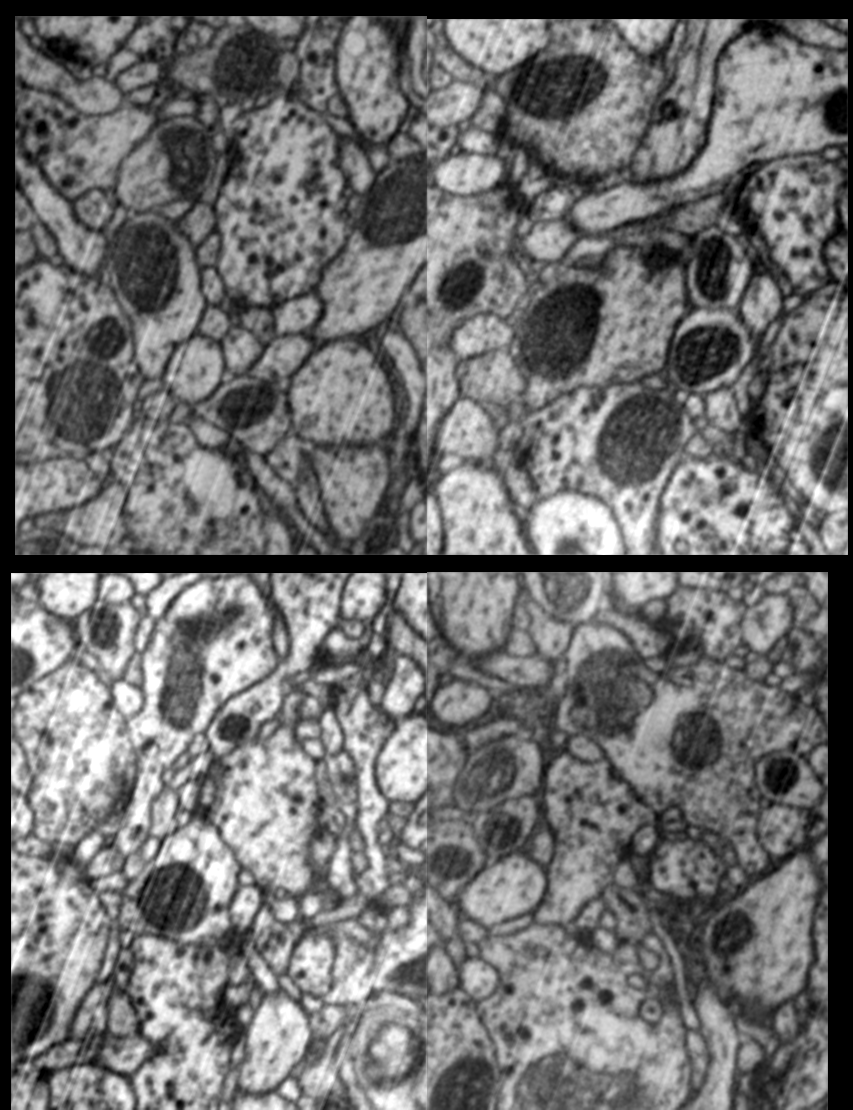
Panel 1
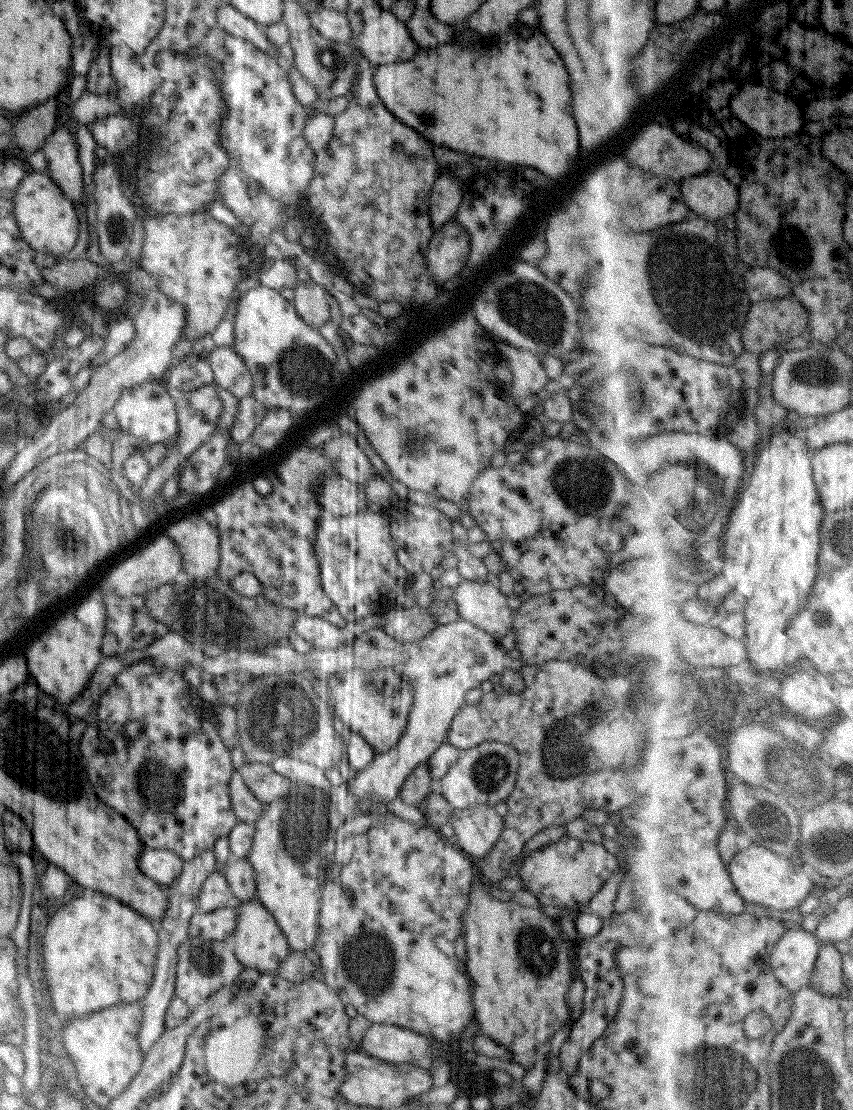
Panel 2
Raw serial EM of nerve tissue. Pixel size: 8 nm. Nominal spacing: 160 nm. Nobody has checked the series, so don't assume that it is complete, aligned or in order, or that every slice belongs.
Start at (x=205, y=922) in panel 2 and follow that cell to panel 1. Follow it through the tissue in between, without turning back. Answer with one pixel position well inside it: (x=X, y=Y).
(x=280, y=360)

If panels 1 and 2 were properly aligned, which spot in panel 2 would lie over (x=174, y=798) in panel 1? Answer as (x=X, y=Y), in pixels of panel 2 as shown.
(x=292, y=269)

